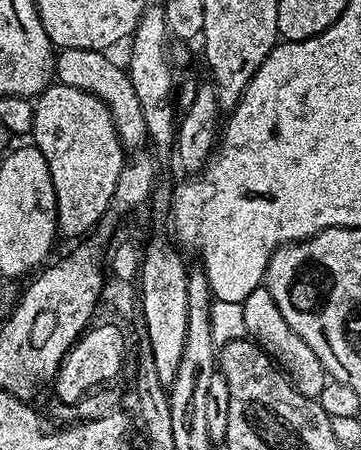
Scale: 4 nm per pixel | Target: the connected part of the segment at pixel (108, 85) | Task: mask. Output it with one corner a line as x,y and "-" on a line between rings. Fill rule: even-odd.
61,49
55,58
54,80
61,85
72,85
86,93
92,93
109,107
109,115
113,115
115,130
124,150
139,151
148,144
145,119
141,116
141,102
137,99
137,91
133,91
131,76
122,64
110,61
106,52
97,49

